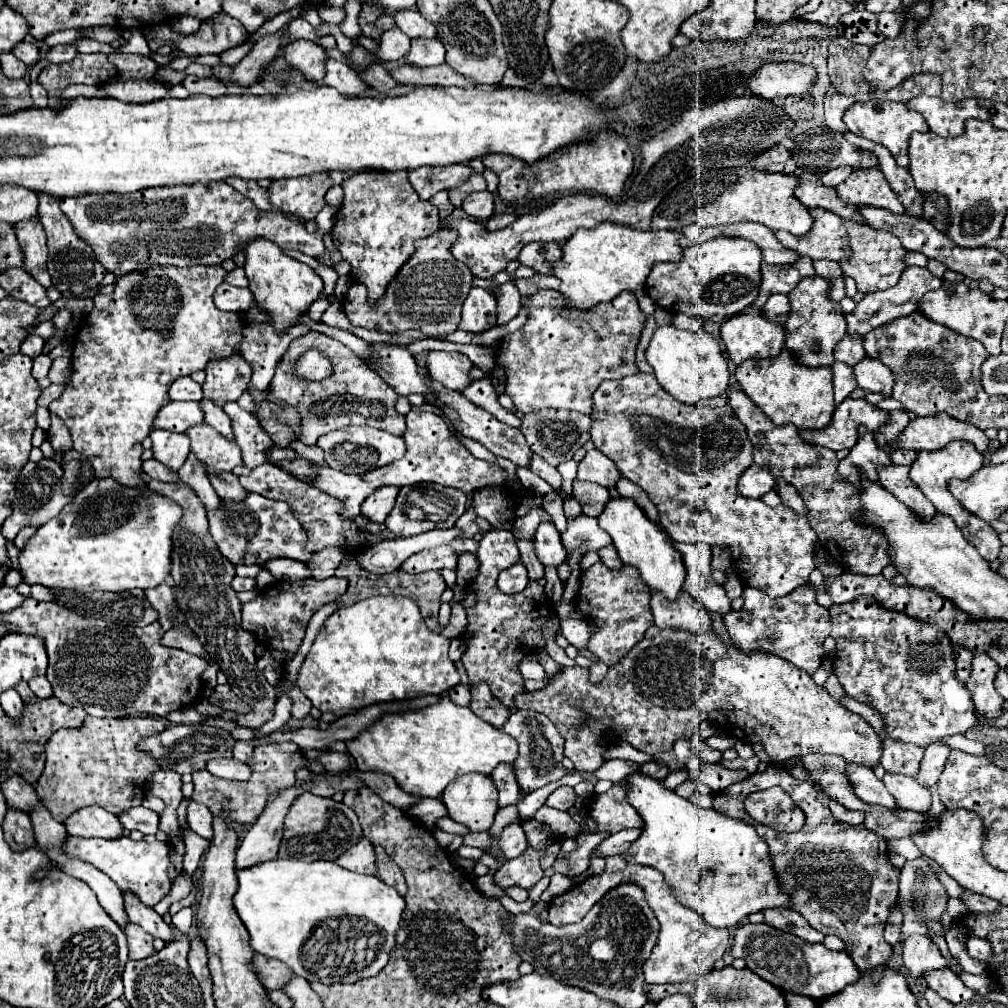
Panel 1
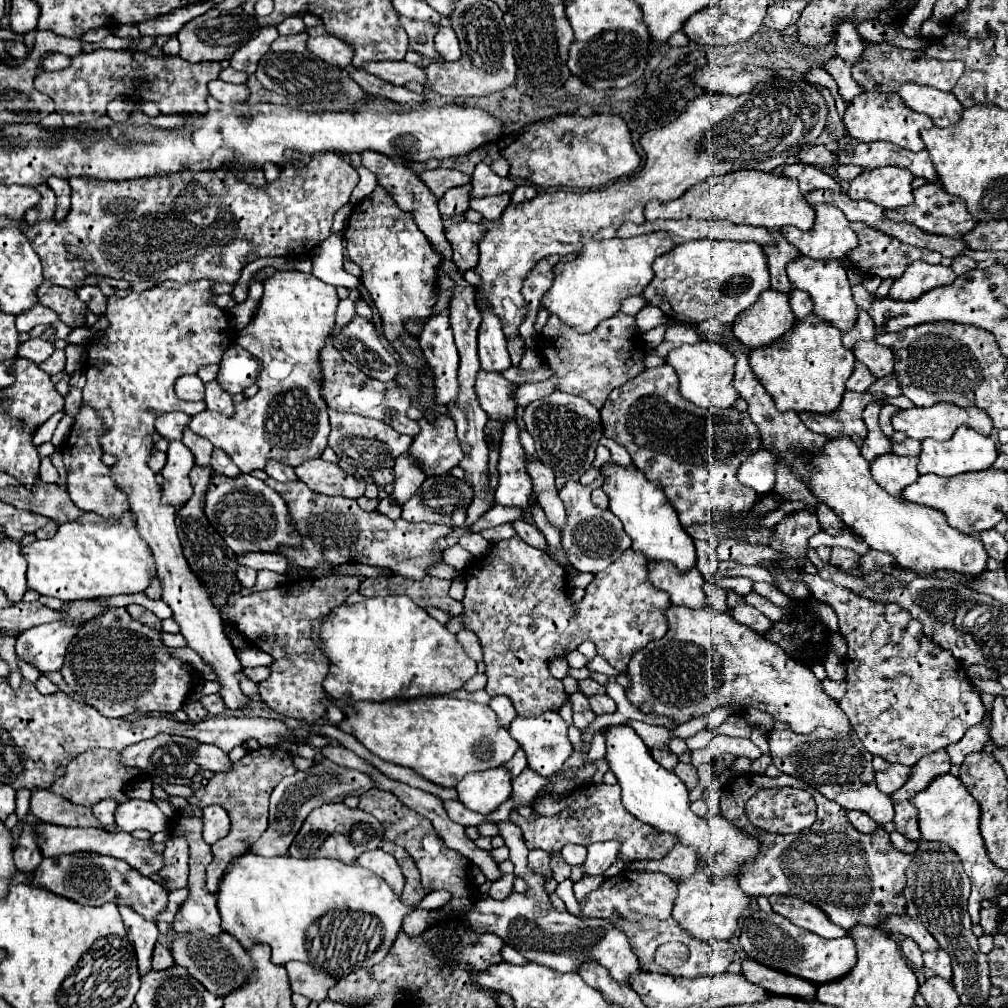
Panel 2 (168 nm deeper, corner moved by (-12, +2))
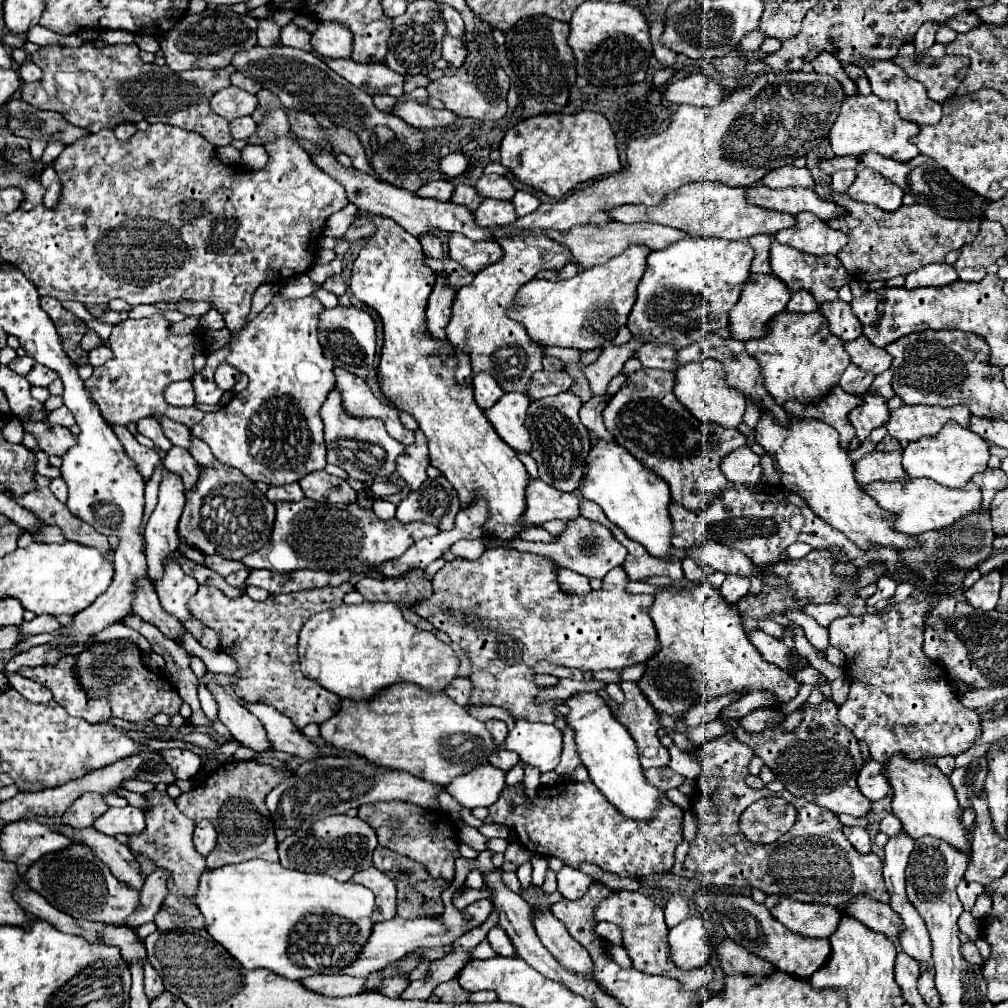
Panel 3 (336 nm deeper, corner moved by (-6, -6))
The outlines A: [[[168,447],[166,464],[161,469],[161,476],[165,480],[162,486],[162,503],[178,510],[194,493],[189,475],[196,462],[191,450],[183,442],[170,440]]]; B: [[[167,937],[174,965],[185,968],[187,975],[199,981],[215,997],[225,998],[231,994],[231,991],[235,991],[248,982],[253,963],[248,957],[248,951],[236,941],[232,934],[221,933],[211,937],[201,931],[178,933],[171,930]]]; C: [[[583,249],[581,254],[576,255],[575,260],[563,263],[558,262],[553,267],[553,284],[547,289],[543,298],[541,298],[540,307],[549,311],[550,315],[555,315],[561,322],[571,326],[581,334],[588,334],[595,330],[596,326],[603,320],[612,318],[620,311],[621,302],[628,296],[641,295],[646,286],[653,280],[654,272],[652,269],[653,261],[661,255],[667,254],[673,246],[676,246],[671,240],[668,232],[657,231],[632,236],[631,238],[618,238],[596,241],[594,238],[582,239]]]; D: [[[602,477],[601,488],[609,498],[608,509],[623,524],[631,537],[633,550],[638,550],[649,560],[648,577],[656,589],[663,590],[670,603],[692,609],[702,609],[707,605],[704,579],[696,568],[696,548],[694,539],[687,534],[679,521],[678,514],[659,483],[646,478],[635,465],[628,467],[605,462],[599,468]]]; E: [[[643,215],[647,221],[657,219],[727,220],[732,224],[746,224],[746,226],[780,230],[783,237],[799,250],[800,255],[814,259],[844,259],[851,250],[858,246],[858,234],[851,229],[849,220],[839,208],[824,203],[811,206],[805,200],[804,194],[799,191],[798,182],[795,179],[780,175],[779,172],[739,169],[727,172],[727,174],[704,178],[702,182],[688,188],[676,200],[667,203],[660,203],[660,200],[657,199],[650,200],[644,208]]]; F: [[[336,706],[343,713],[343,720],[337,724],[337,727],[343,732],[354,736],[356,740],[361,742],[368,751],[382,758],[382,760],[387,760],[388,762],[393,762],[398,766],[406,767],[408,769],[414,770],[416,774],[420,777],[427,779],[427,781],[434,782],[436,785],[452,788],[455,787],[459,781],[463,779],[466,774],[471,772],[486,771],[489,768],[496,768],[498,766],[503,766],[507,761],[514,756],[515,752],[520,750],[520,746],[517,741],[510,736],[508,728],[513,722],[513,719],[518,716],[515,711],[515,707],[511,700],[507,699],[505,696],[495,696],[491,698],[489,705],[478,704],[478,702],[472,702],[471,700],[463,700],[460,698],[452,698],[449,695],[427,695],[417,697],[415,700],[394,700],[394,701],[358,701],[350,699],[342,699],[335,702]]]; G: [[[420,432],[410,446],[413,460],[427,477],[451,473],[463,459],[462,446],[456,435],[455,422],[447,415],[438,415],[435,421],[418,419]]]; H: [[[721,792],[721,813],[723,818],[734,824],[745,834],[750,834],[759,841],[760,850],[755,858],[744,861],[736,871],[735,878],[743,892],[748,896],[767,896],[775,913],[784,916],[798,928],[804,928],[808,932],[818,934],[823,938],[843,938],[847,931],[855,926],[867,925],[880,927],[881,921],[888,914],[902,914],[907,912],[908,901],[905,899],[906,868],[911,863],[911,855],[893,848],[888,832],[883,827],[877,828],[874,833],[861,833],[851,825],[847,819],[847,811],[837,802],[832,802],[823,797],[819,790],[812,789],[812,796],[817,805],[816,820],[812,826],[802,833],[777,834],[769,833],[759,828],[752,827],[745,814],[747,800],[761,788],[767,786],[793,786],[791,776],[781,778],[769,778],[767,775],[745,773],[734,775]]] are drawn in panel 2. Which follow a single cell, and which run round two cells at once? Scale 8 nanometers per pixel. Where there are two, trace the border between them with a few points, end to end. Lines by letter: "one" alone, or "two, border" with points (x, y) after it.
A: one
B: one
C: one
D: two, border (649, 560), (670, 561), (681, 572), (695, 567)
E: two, border (813, 206), (814, 220), (807, 229), (801, 229), (794, 225), (783, 225), (779, 229)
F: two, border (489, 705), (497, 721), (507, 729)
G: one
H: two, border (768, 897), (776, 893), (800, 897), (816, 905), (831, 920), (846, 931)

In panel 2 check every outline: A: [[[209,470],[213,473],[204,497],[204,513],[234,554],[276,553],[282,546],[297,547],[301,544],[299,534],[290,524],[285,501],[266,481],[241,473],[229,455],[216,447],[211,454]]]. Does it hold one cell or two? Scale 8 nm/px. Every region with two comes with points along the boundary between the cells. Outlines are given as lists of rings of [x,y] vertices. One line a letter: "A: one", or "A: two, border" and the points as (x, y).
A: two, border (213, 472), (222, 473), (228, 477), (241, 473)

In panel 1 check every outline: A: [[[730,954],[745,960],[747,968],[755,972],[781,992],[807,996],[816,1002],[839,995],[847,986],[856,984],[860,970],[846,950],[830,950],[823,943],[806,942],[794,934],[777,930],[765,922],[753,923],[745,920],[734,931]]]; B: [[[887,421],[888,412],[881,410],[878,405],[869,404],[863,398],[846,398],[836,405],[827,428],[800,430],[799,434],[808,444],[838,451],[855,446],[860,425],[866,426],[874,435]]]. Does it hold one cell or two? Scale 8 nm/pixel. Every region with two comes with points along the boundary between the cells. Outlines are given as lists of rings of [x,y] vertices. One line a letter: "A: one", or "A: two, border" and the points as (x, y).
A: one
B: one

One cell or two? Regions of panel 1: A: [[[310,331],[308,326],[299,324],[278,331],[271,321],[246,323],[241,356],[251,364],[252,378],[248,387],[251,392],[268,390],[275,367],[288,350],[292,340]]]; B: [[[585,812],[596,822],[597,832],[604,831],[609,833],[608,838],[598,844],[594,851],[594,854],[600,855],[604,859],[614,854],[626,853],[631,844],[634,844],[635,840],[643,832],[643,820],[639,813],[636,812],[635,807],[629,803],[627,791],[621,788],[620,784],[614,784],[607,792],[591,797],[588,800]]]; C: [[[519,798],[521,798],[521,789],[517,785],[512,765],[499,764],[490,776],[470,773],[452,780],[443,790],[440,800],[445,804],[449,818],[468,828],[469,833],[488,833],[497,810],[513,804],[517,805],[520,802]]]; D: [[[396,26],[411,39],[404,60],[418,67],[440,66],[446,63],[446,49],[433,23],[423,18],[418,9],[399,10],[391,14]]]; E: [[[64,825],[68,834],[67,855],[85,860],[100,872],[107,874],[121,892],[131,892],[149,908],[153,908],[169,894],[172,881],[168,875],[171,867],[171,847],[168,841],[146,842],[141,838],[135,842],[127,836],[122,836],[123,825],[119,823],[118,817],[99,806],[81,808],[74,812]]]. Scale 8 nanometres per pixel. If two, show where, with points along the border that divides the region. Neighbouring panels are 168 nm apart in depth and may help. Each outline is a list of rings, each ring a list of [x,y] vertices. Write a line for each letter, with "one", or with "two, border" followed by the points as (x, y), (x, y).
A: one
B: two, border (642, 827), (620, 829), (609, 835)
C: two, border (490, 776), (497, 792), (497, 804), (499, 807)
D: two, border (438, 38), (416, 37), (411, 39)
E: two, border (68, 836), (96, 836), (108, 839), (122, 836)

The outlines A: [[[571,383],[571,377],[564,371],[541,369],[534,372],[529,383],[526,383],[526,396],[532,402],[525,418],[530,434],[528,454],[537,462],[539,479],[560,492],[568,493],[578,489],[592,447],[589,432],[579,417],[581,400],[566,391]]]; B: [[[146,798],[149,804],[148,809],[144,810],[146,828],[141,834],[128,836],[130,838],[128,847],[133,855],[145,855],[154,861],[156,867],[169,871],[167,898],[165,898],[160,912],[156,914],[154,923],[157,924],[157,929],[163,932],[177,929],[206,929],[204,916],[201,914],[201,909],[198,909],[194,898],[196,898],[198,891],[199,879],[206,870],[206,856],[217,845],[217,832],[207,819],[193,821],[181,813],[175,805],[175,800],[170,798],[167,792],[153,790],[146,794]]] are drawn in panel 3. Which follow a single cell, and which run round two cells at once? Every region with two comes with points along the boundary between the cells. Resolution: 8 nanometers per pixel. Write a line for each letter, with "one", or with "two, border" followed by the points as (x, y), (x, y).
A: two, border (565, 391), (540, 397), (532, 401)
B: two, border (196, 821), (192, 842), (194, 847), (205, 856)

